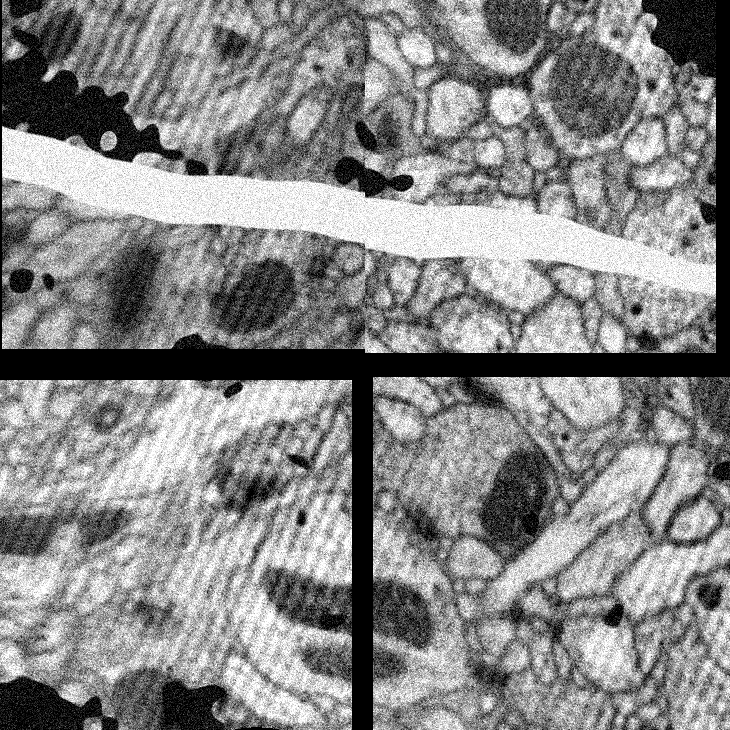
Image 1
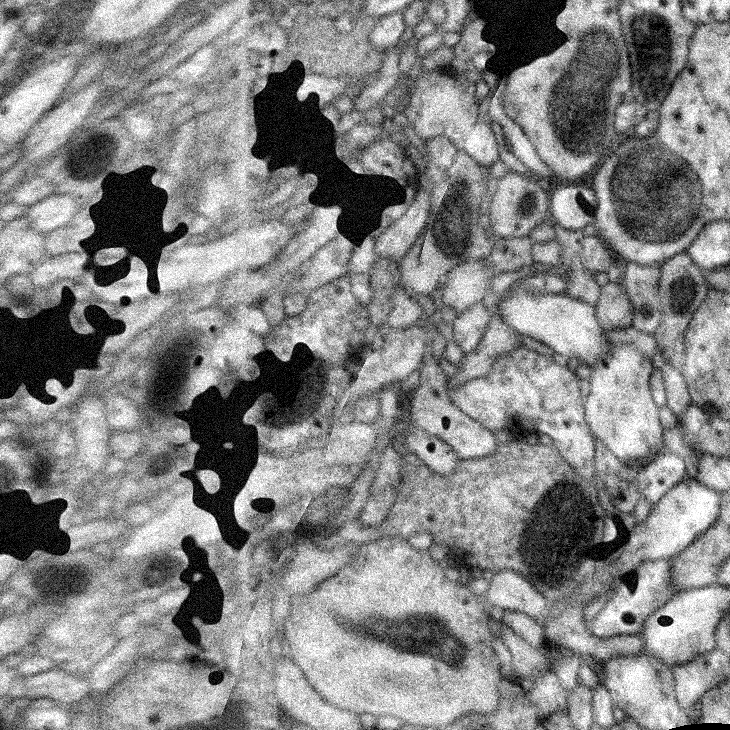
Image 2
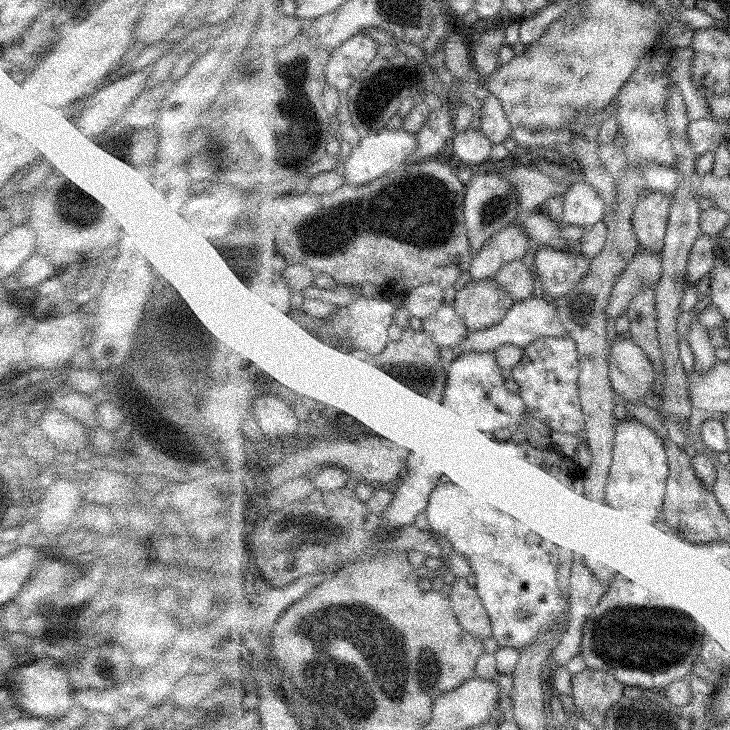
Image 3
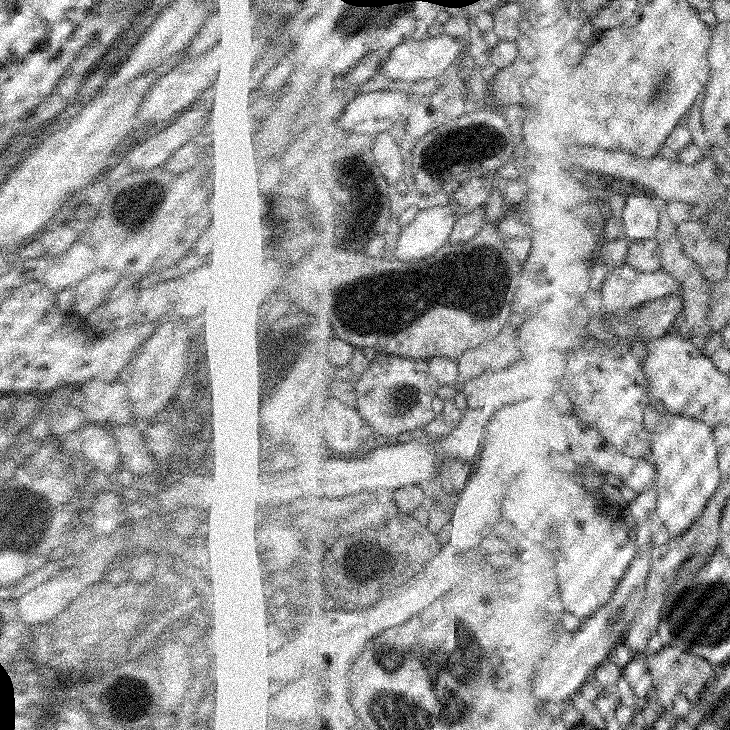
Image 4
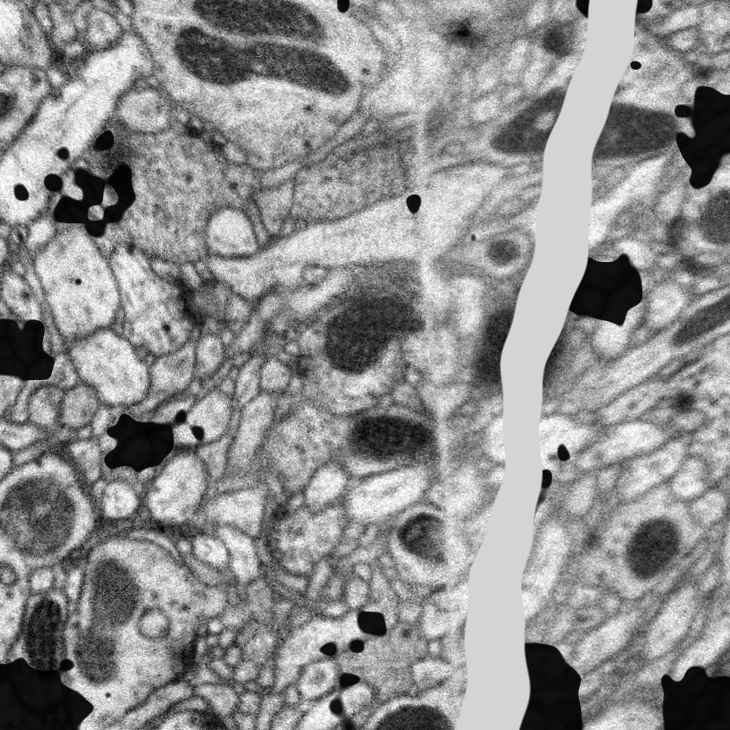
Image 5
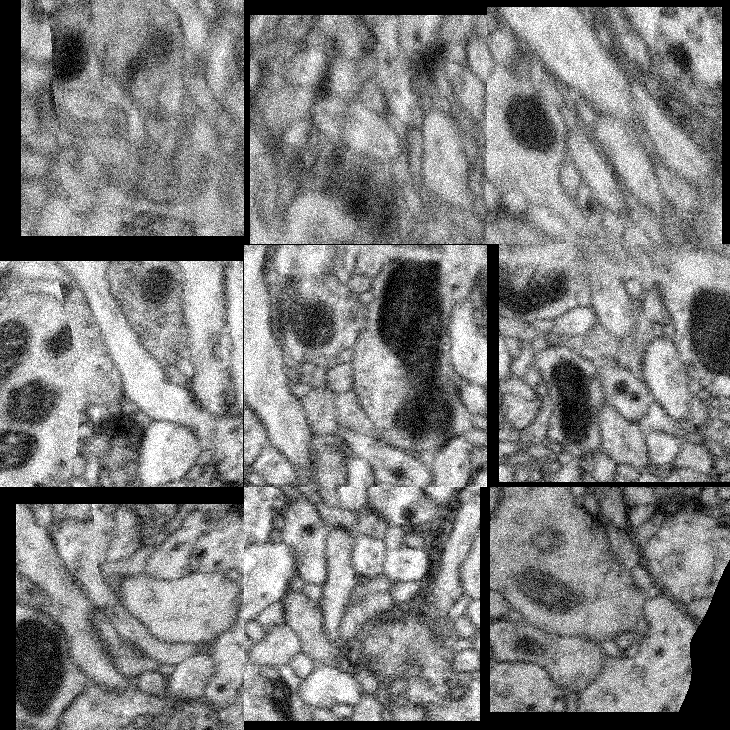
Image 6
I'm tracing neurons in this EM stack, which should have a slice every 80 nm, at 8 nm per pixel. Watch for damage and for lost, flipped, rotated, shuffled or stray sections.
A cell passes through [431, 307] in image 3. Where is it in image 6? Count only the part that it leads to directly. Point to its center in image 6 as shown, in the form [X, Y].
[349, 414]

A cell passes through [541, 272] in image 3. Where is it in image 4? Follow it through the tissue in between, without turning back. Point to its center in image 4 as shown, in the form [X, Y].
[626, 288]

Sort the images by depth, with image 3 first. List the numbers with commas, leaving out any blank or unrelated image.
3, 4, 6, 5, 1, 2

